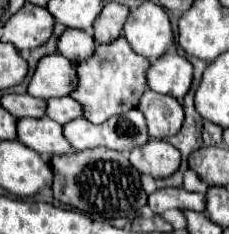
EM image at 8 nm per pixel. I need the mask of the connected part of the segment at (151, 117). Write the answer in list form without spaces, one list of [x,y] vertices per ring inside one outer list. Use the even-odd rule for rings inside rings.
[[[148,89],[142,95],[138,109],[142,109],[148,121],[150,139],[164,139],[164,137],[180,133],[184,123],[184,109],[174,97],[158,95]]]

